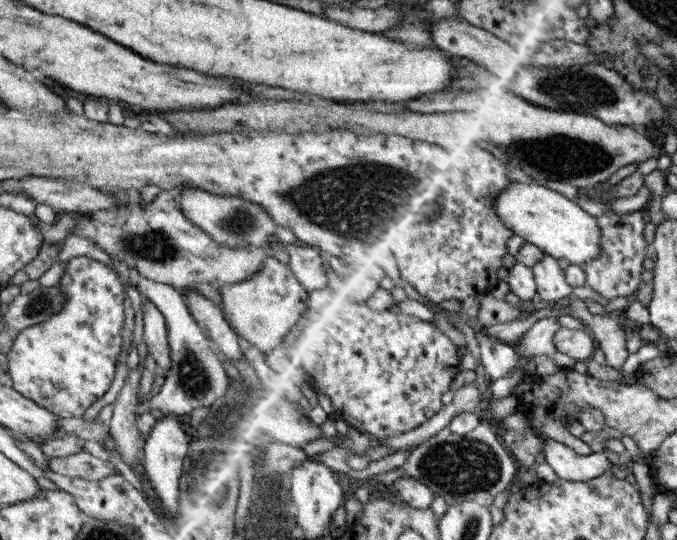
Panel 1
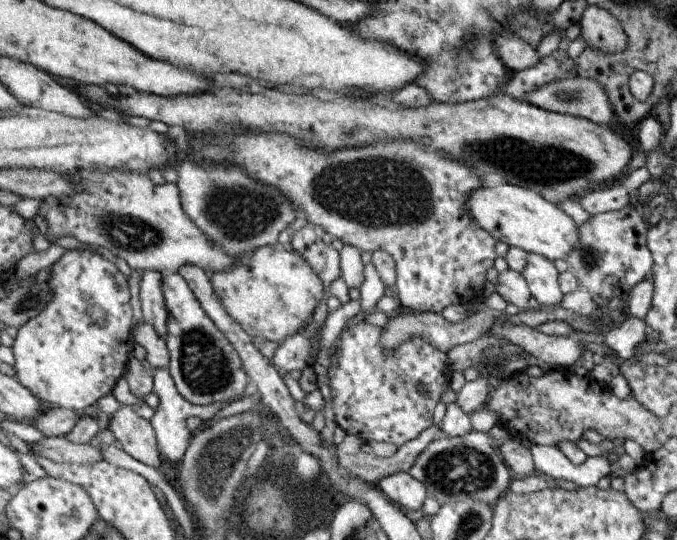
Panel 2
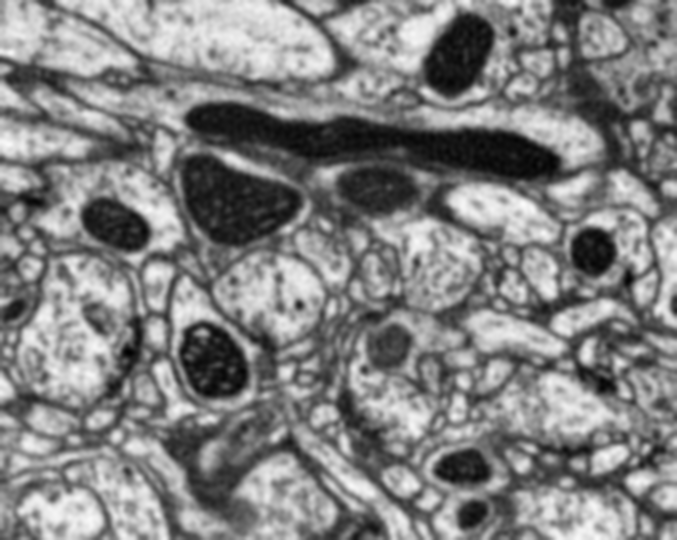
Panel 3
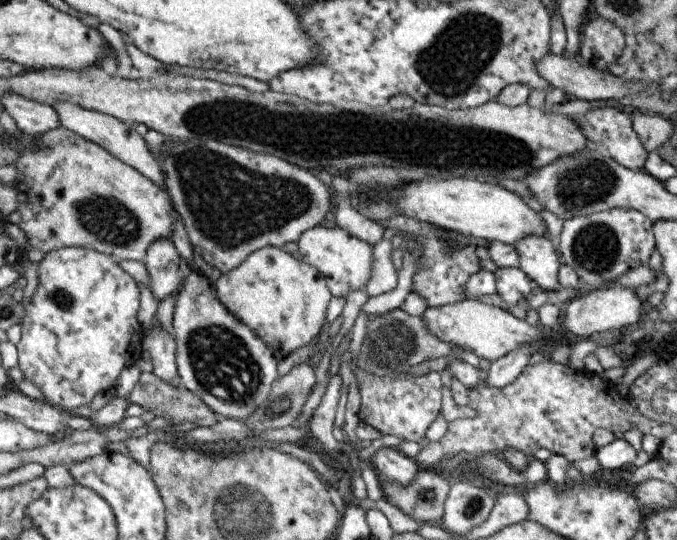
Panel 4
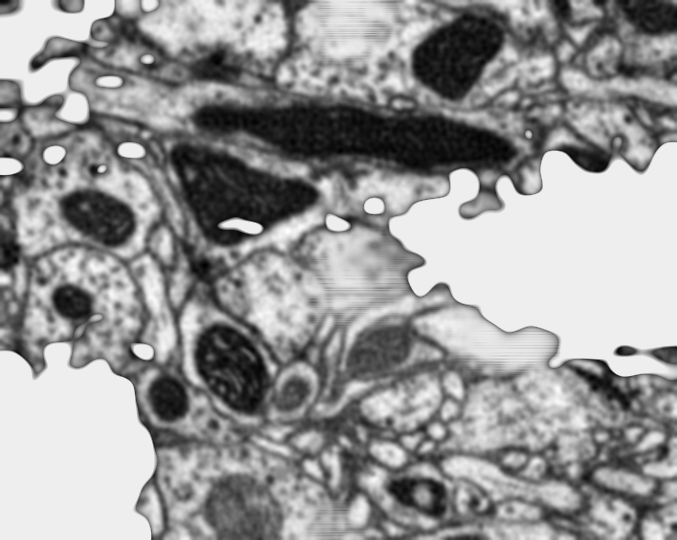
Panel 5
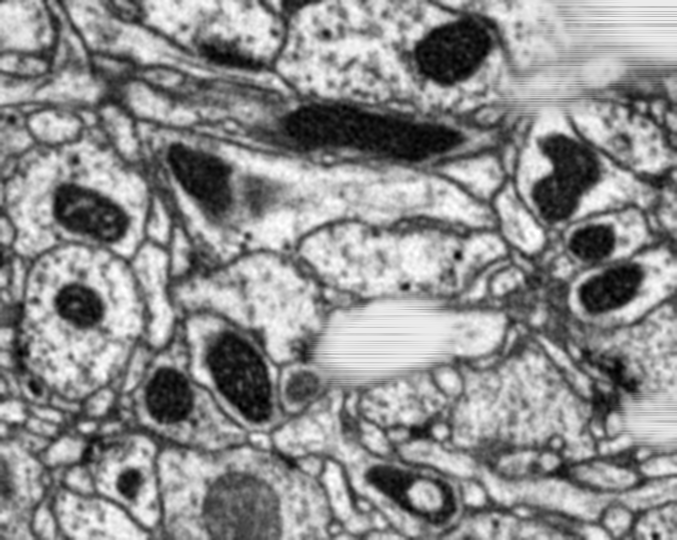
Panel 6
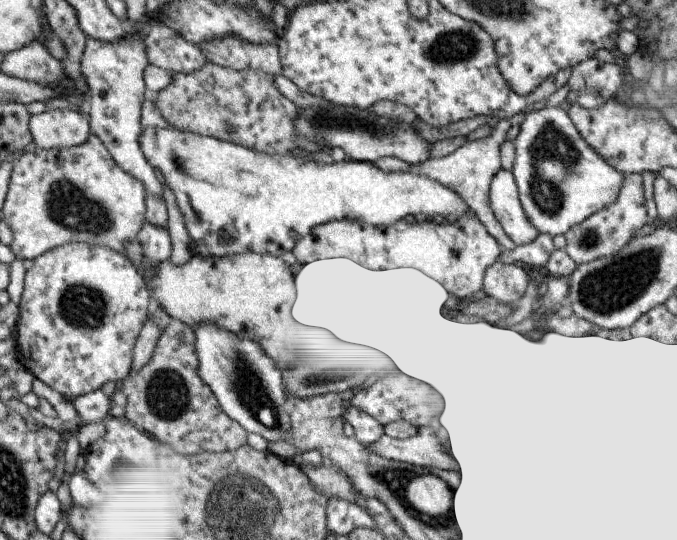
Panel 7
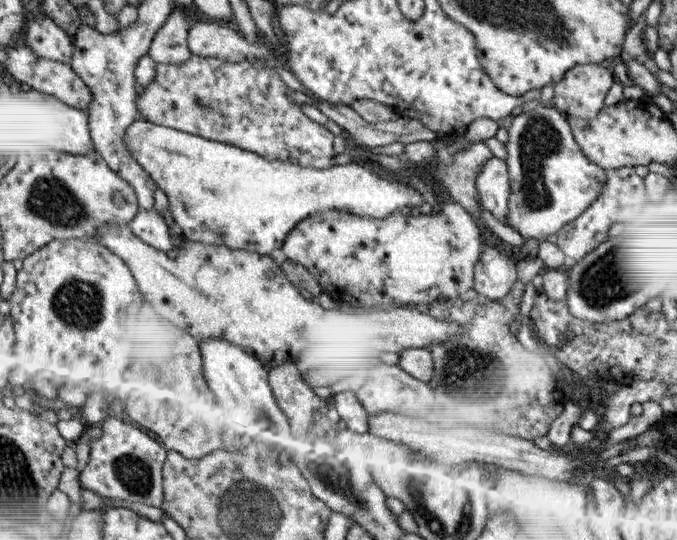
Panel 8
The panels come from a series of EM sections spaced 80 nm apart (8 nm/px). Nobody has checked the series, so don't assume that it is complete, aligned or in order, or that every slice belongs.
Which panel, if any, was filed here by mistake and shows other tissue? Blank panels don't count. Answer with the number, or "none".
none

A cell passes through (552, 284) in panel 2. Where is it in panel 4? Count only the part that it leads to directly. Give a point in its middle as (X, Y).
(538, 260)

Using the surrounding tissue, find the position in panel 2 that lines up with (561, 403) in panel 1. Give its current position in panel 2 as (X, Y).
(556, 411)

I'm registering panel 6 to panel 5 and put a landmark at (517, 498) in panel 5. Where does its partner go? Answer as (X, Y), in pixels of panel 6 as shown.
(517, 498)

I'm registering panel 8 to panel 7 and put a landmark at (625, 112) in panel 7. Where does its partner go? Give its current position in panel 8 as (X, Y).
(619, 111)

